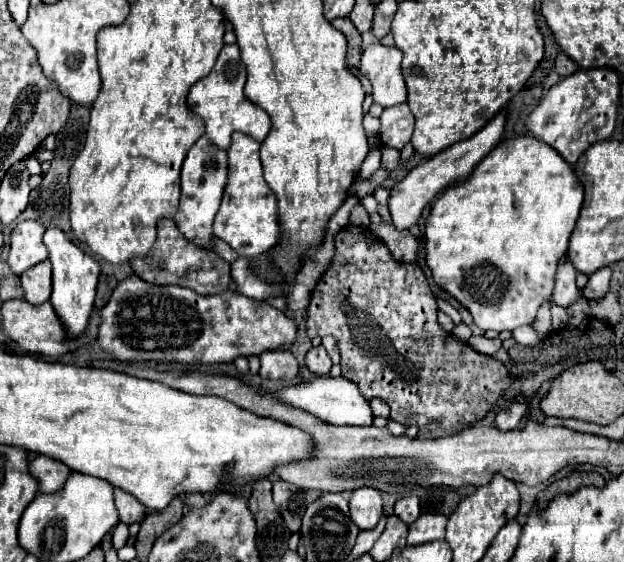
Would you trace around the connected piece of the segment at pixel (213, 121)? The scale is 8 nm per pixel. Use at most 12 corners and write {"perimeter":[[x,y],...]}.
{"perimeter":[[225,44],[189,106],[205,136],[229,148],[237,130],[259,142],[271,120],[243,94],[239,46]]}

